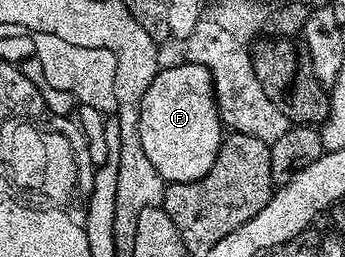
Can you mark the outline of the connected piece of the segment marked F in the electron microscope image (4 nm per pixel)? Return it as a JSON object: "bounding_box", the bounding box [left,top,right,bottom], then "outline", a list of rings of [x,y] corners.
{"bounding_box":[136,63,226,184],"outline":[[[181,63],[173,68],[161,67],[157,71],[140,98],[140,121],[136,123],[140,145],[146,158],[150,158],[150,166],[154,166],[156,173],[168,184],[194,182],[205,176],[210,166],[214,166],[220,143],[226,135],[226,128],[220,121],[219,106],[216,105],[215,86],[210,70],[200,64]]]}

